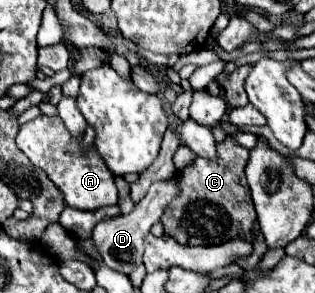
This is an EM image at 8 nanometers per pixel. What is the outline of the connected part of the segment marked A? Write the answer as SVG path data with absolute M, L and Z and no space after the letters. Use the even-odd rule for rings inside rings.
M40 115L24 123L16 137L16 145L36 167L40 167L56 183L56 187L62 191L66 203L72 209L96 211L118 203L118 189L114 185L114 175L100 159L96 147L92 147L88 155L82 155L80 139L70 137L60 117Z

